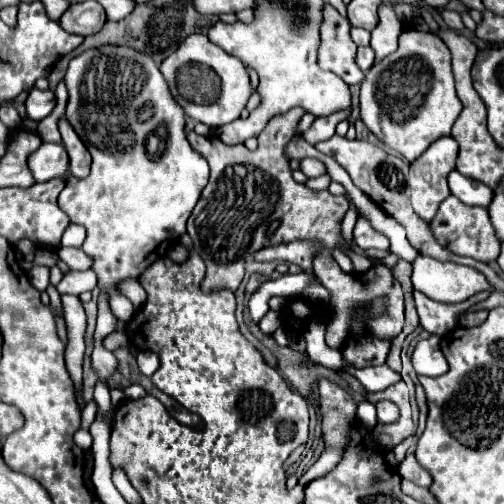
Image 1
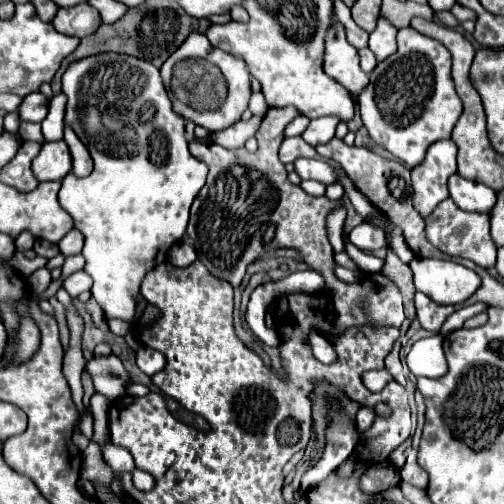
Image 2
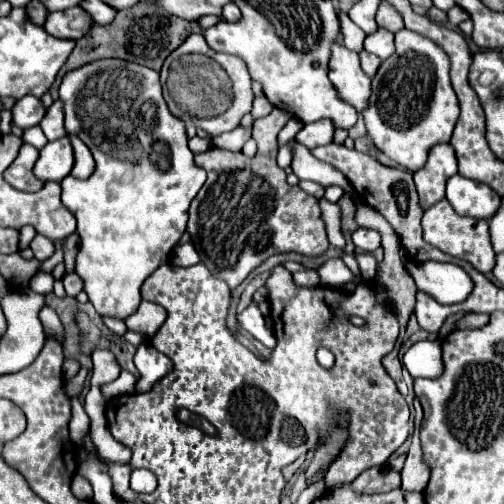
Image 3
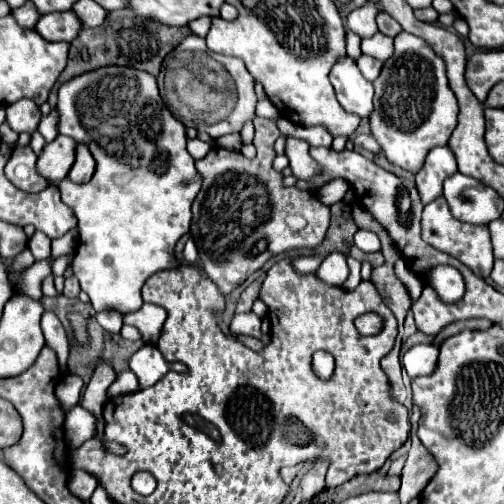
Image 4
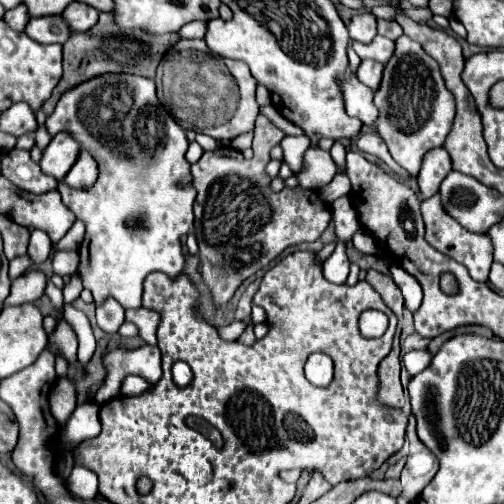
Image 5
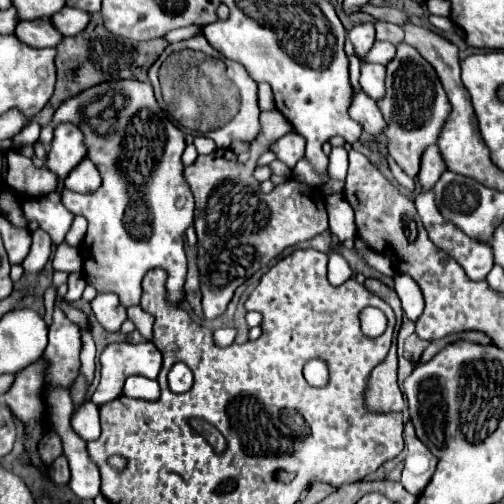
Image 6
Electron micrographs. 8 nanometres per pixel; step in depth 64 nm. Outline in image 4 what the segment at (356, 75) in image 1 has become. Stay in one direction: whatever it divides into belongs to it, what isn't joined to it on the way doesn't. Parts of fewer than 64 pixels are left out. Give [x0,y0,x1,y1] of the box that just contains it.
[330,54,374,118]

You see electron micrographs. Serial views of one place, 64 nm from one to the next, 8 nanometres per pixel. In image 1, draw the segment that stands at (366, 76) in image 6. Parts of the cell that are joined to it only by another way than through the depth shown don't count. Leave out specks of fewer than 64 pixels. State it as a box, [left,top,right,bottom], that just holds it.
[356,46,374,72]

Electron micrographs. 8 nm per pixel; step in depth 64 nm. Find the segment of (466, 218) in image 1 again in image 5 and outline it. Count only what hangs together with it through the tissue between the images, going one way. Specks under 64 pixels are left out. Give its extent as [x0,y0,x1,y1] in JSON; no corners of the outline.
[420,194,492,282]

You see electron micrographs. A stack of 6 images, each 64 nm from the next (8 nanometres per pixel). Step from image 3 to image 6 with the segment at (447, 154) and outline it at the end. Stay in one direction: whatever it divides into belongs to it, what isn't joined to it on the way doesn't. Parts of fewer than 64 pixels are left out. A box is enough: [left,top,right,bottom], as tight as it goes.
[418,146,446,190]

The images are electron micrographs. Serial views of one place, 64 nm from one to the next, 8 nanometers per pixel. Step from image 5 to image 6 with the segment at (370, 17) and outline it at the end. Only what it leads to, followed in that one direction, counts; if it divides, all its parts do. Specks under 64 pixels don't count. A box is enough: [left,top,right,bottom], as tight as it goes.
[348,22,374,58]

